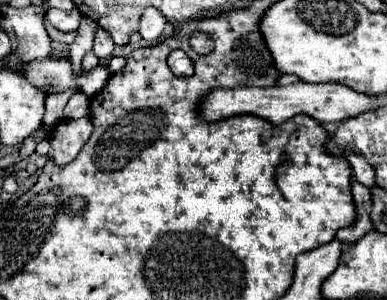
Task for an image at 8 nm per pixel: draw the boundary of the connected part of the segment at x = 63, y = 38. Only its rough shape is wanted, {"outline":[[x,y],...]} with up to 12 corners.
{"outline":[[47,19],[44,25],[55,45],[71,45],[77,31],[63,33],[51,27]]}

